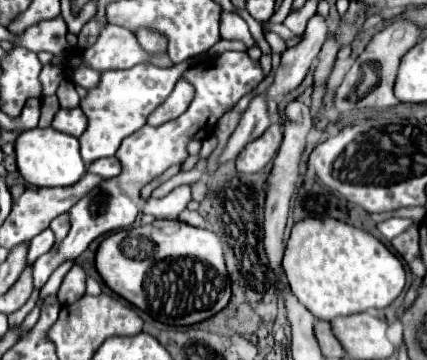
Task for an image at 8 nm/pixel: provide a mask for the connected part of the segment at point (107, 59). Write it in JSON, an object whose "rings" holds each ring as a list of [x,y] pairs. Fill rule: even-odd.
{"rings":[[[110,23],[102,25],[96,43],[84,51],[84,57],[90,67],[94,65],[94,69],[100,71],[127,69],[139,63],[154,63],[160,67],[170,65],[170,61],[166,61],[168,57],[164,55],[148,57],[132,31]]]}

